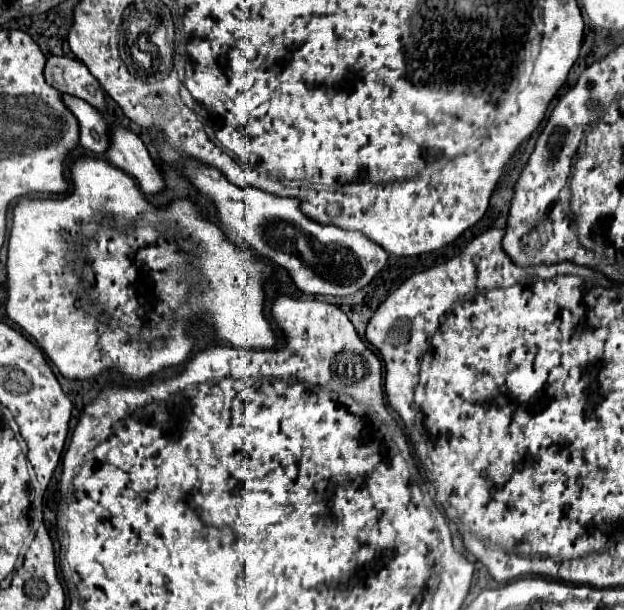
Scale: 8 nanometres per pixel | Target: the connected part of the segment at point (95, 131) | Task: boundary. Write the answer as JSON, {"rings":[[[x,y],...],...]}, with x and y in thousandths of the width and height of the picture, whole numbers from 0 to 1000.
{"rings":[[[99,156],[103,172],[119,185],[128,205],[128,238],[154,254],[167,254],[173,238],[173,202],[163,195],[163,189],[138,166]]]}

